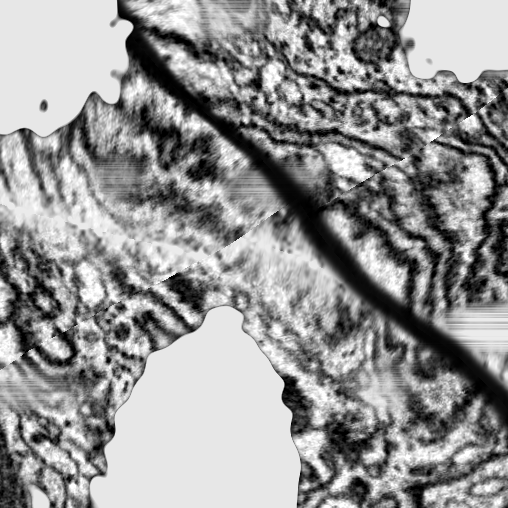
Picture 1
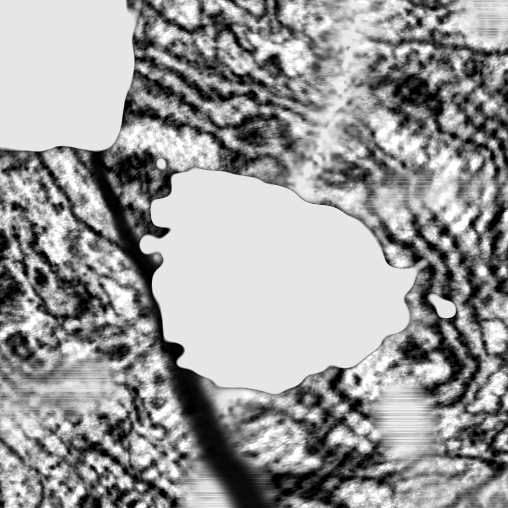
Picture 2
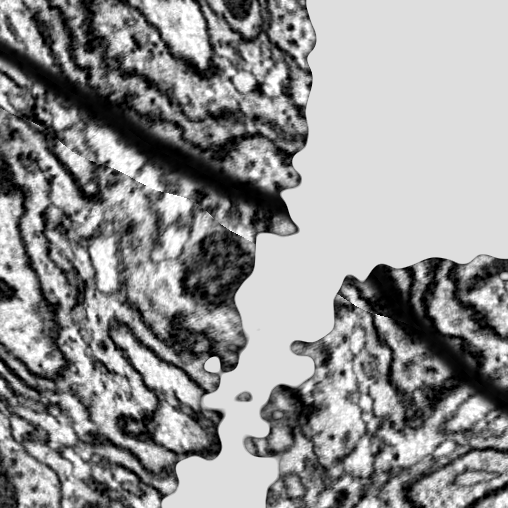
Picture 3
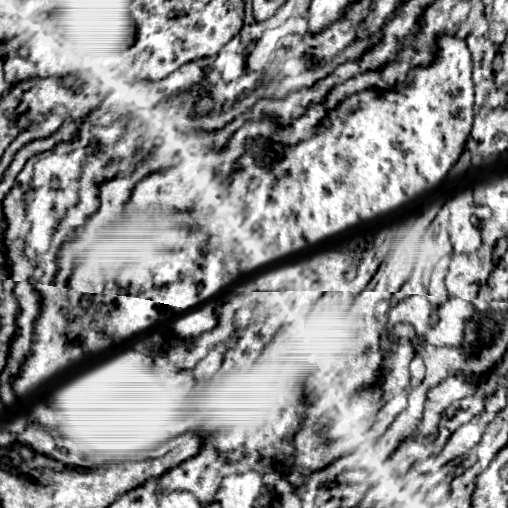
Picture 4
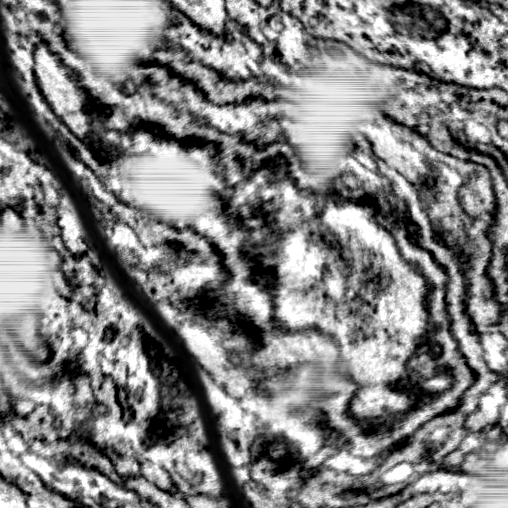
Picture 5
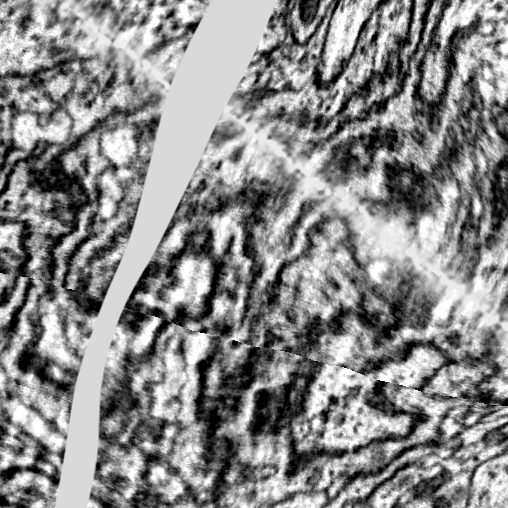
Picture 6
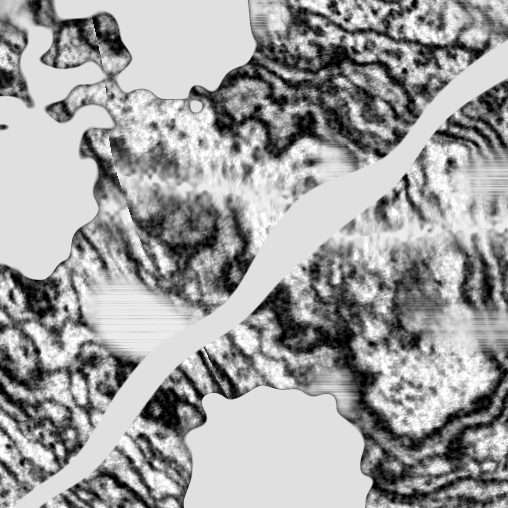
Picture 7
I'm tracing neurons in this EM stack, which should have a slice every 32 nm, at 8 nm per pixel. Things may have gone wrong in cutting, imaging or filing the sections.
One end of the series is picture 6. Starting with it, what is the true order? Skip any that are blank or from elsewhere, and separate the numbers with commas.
6, 3, 1, 5, 2, 7, 4

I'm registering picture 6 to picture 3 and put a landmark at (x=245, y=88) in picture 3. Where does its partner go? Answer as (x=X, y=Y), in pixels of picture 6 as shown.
(x=297, y=84)

